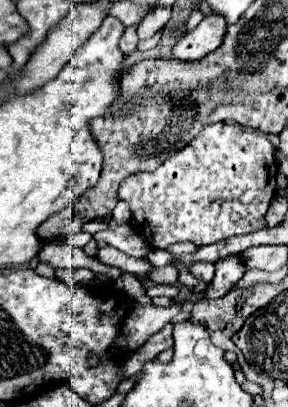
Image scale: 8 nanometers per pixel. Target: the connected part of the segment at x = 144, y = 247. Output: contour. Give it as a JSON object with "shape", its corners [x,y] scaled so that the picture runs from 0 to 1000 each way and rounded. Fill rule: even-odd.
{"shape":[[[417,555],[396,565],[354,565],[326,575],[333,595],[375,595],[382,604],[472,629],[472,634],[500,634],[521,619],[521,604],[500,595],[500,580],[486,580],[486,570],[472,570],[458,555]]]}

